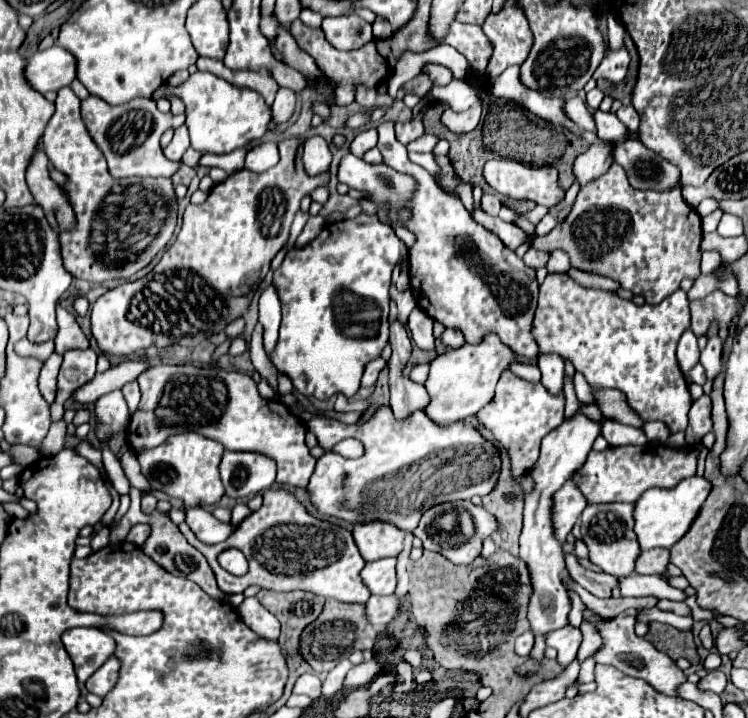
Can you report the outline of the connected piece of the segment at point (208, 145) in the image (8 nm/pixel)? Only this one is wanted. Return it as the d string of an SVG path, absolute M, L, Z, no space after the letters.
M194 72L190 78L180 84L162 84L152 98L158 100L160 96L176 96L186 104L186 126L190 132L192 148L198 152L212 152L212 154L226 154L236 148L246 146L246 142L260 138L270 122L270 106L256 94L254 90L232 86L230 82L210 74L210 72Z

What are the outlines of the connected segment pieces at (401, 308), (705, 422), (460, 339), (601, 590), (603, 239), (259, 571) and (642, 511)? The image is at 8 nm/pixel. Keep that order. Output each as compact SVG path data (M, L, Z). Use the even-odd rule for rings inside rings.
M392 284L390 286L389 292L391 299L395 301L398 308L398 320L403 324L406 324L410 313L417 306L412 291L409 290L406 292L399 292L396 287Z
M704 394L698 400L694 400L690 408L690 422L686 428L686 442L698 444L706 432L712 430L712 420L710 420L710 398Z
M446 328L444 334L442 334L442 342L444 342L448 348L460 348L462 344L466 344L464 334L462 334L458 328Z
M566 554L566 570L574 582L578 582L588 592L592 592L594 596L600 596L600 598L611 597L612 588L620 584L618 578L612 574L594 572L590 568L584 568L582 564L578 564L578 558L574 554Z
M616 162L602 178L592 180L578 192L570 214L546 236L528 236L520 226L484 214L480 204L474 206L472 216L510 250L524 242L542 252L564 250L570 256L572 268L612 278L632 294L642 294L648 304L660 304L676 292L682 278L696 280L700 276L701 217L684 202L680 186L666 192L636 190L628 184L624 168Z
M266 490L260 510L244 518L240 526L232 532L232 536L220 544L208 546L200 542L184 522L178 528L186 536L186 540L206 556L210 568L216 574L220 590L226 594L240 594L248 586L256 584L260 588L276 592L306 590L340 602L364 604L370 598L368 588L360 582L360 570L366 562L360 556L352 534L330 522L316 520L286 490ZM226 548L238 548L244 552L250 566L244 576L232 576L222 566L218 566L216 556Z
M700 476L684 478L674 488L646 490L634 504L634 532L638 536L640 550L670 548L672 544L676 544L692 524L692 518L696 518L696 510L700 510L708 492L710 492L710 482Z

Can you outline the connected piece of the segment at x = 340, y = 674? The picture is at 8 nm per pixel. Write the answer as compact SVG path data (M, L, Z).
M342 662L342 664L338 664L336 668L332 668L332 670L328 672L328 676L326 676L324 684L322 684L322 694L324 694L324 698L332 698L332 696L342 688L344 678L346 678L346 672L348 672L352 666L354 666L352 662Z

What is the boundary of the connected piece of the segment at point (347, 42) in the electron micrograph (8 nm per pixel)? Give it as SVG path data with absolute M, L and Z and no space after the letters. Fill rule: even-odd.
M344 14L338 18L324 18L322 20L324 34L332 46L338 46L340 50L352 50L356 46L364 46L364 42L370 42L372 26L362 20L358 14Z

